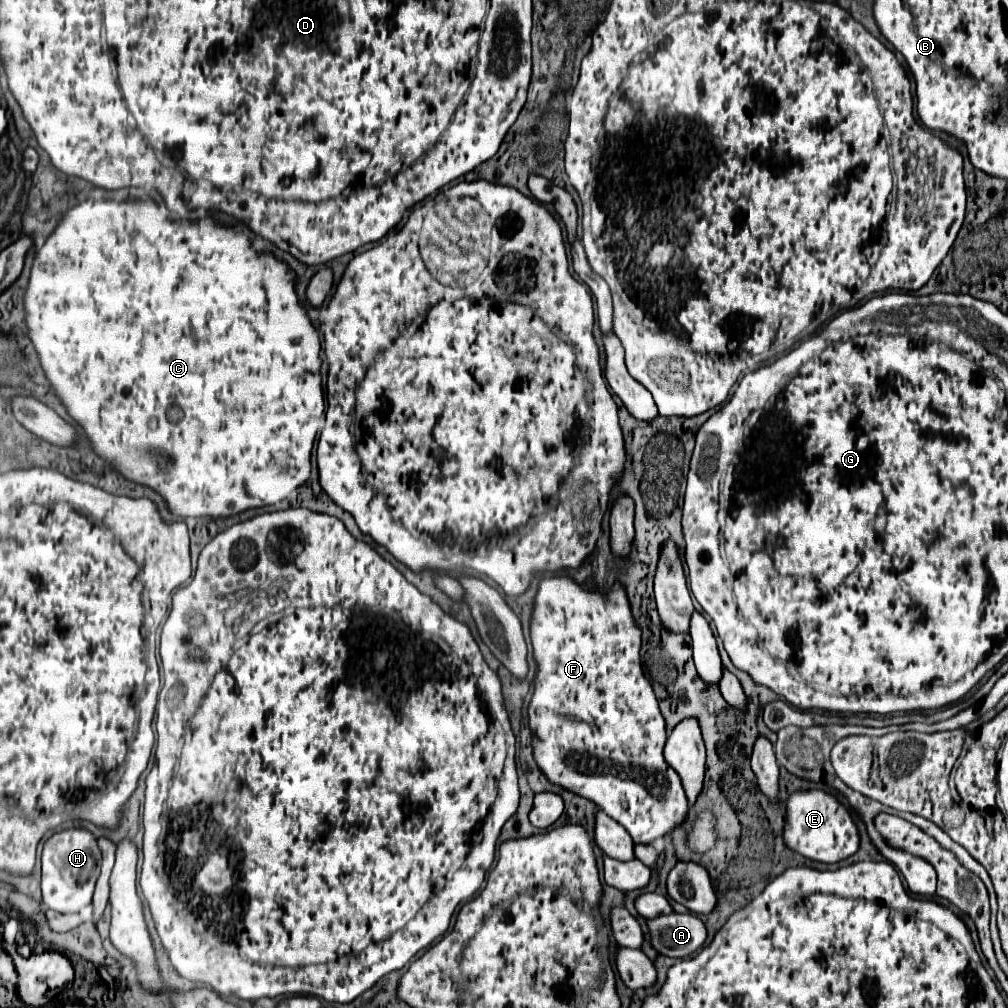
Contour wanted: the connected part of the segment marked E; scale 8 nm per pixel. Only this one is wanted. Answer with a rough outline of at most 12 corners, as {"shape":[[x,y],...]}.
{"shape":[[823,790],[787,800],[785,844],[817,862],[859,848],[849,810]]}

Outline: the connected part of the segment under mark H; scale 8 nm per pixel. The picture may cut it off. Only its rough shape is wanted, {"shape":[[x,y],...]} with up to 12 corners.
{"shape":[[67,824],[43,846],[43,906],[91,904],[99,844]]}

